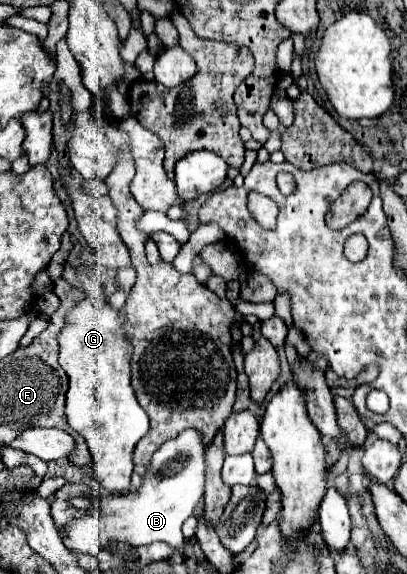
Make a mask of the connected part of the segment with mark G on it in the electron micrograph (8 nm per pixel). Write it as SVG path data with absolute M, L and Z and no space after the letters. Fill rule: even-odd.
M80 270L80 282L86 298L68 312L66 326L58 336L58 364L64 368L70 384L66 392L66 420L90 448L94 478L104 490L120 494L130 486L134 472L132 450L150 430L150 420L130 384L132 344L122 332L120 312L108 304L108 298L90 270Z

